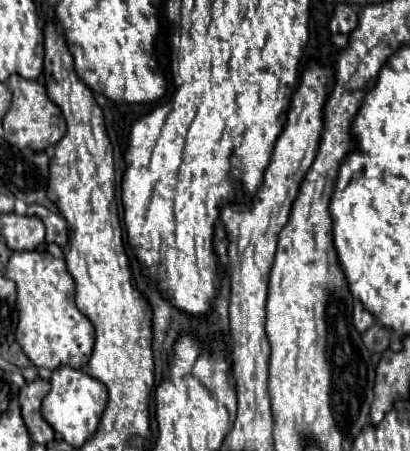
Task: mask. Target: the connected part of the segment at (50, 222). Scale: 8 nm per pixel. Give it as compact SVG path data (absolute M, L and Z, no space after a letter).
M30 204L26 216L38 216L44 222L44 226L46 226L46 242L54 242L60 248L66 246L66 242L68 242L68 228L66 228L64 216L60 216L56 212L50 212L48 208L44 208L40 204Z

